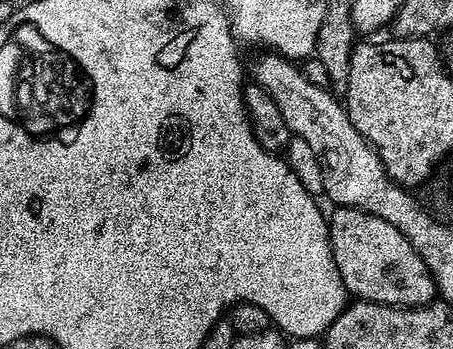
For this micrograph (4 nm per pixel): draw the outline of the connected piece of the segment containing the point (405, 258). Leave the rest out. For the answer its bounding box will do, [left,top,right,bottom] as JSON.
[328,207,435,309]

